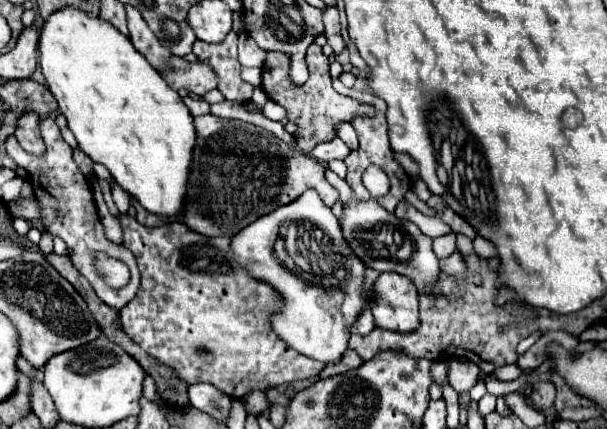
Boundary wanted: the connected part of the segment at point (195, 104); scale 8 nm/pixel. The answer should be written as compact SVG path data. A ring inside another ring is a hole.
M183 98L185 100L185 104L189 106L189 110L191 110L191 114L193 116L201 116L201 114L209 114L209 104L203 100L203 98Z

